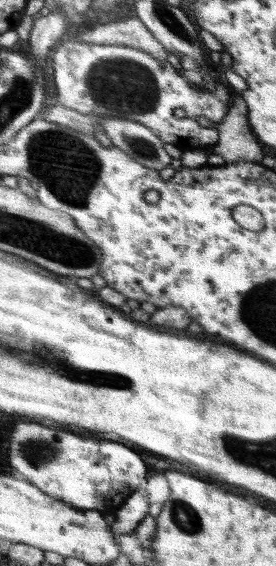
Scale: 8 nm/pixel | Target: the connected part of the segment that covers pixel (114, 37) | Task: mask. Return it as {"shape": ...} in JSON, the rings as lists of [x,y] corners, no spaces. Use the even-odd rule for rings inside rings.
{"shape":[[[137,16],[115,21],[107,19],[104,24],[100,23],[91,30],[83,32],[75,38],[88,44],[107,44],[115,46],[130,46],[143,50],[157,59],[167,59],[170,55],[157,41],[153,33],[143,24]]]}

